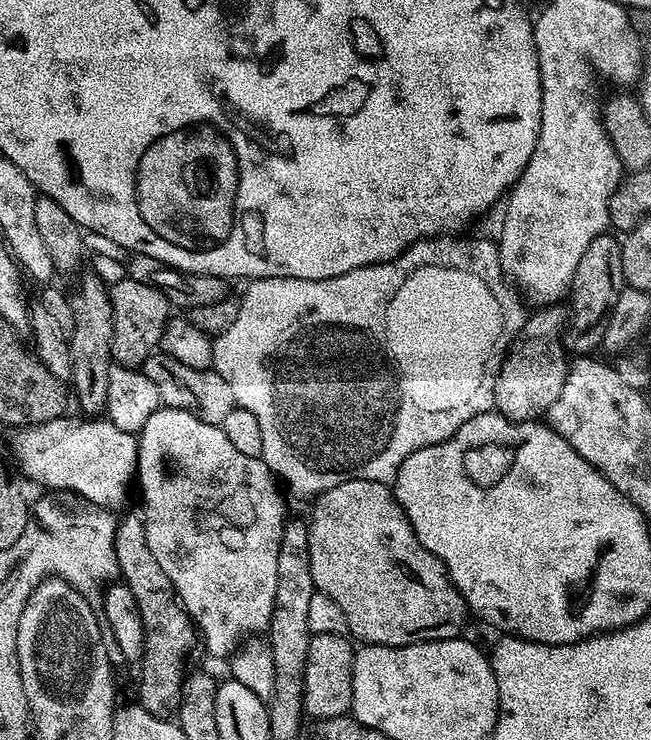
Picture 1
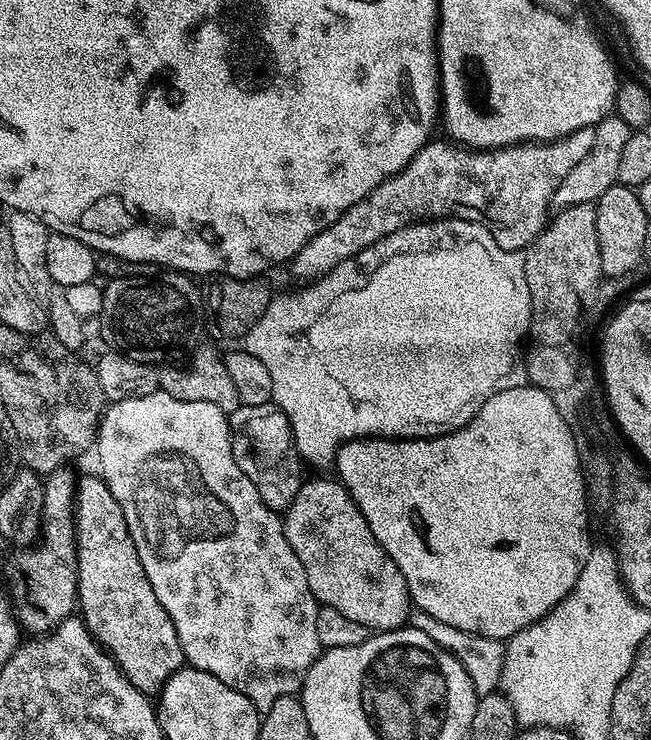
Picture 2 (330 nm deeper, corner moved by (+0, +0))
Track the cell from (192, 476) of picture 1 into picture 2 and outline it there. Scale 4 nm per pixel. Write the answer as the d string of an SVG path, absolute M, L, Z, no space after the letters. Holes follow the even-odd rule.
M157 390L142 398L126 398L109 403L99 420L94 452L100 455L99 475L107 482L114 498L118 498L118 506L122 506L126 526L142 562L142 570L146 570L146 578L150 578L150 586L154 586L154 594L158 594L158 602L162 602L166 614L170 614L170 622L174 622L185 661L193 668L214 674L214 678L250 698L256 711L263 714L270 710L270 706L274 706L274 702L278 702L278 698L299 693L304 673L321 654L316 625L318 601L306 582L306 570L302 570L298 554L294 554L286 538L283 519L262 502L254 483L239 469L232 453L232 435L229 417L214 402L175 400L168 392Z

